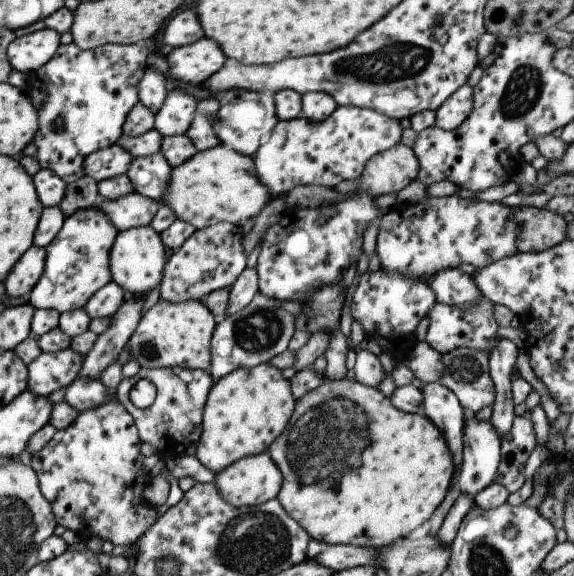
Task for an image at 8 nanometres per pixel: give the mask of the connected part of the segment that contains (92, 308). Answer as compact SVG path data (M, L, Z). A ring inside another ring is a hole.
M112 280L97 289L83 305L89 319L111 318L123 302L122 292Z

